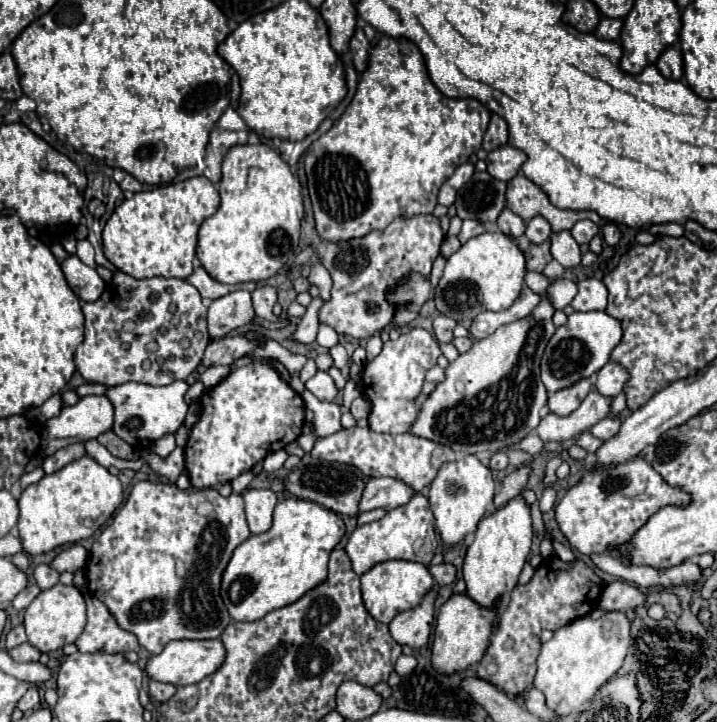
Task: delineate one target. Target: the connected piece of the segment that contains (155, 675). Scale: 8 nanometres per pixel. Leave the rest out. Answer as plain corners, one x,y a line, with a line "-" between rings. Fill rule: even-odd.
180,639
180,641
170,641
164,647
162,653
152,655
148,659
146,673
154,681
162,681
162,683
172,683
176,687
184,687
184,685
190,685
190,683
198,683
206,675
214,673
222,665
224,657
226,657
226,651
224,651
220,639
210,639
210,641
188,641
188,639

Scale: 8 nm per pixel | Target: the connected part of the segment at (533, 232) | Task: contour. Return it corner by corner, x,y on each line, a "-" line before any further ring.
534,217
526,223
526,233
524,235
528,237
530,243
540,245
550,237
550,233
552,233
550,223
546,223
546,219
542,219
542,217

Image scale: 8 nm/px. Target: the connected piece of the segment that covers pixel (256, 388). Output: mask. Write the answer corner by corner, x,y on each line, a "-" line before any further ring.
248,363
232,369
218,385
200,397
198,423
190,429
184,447
190,483
198,489
216,487
252,469
268,453
284,449
298,439
304,427
302,397
266,363

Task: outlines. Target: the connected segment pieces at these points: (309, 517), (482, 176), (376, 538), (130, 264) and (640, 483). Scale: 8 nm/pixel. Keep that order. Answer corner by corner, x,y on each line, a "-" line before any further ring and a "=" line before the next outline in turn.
288,497
280,501
274,509
274,521
272,527
266,533
250,535
242,545
238,545
222,573
222,587
220,597
234,621
258,621
266,613
286,607
294,601
298,601
306,591
316,587
326,579
326,567
328,567
328,555
338,545
338,541
344,535
344,523
338,519
338,515
318,503
=
474,171
472,179
458,191
454,205
460,219
476,219
482,223
494,223
506,205
506,183
490,177
486,171
=
416,493
406,505
386,511
382,519
356,527
348,539
346,551
348,551
348,557
352,559
354,571
362,575
376,563
382,563
388,559
406,559
406,561
428,565
436,553
436,547
438,547
438,541
434,531
434,515
430,511
428,499
=
192,177
152,191
134,193
114,209
102,231
104,255
122,273
136,279
156,275
186,279
194,269
198,229
206,217
216,213
218,205
220,195
206,177
=
634,457
612,469
586,471
582,479
566,491
564,499
556,507
556,519
560,531
576,551
584,555
610,553
612,557
628,563
628,555
610,551
608,545
626,543
626,539
630,539
630,535
634,535
634,531
666,503
682,505
690,503
690,497
684,491
670,487
642,457

